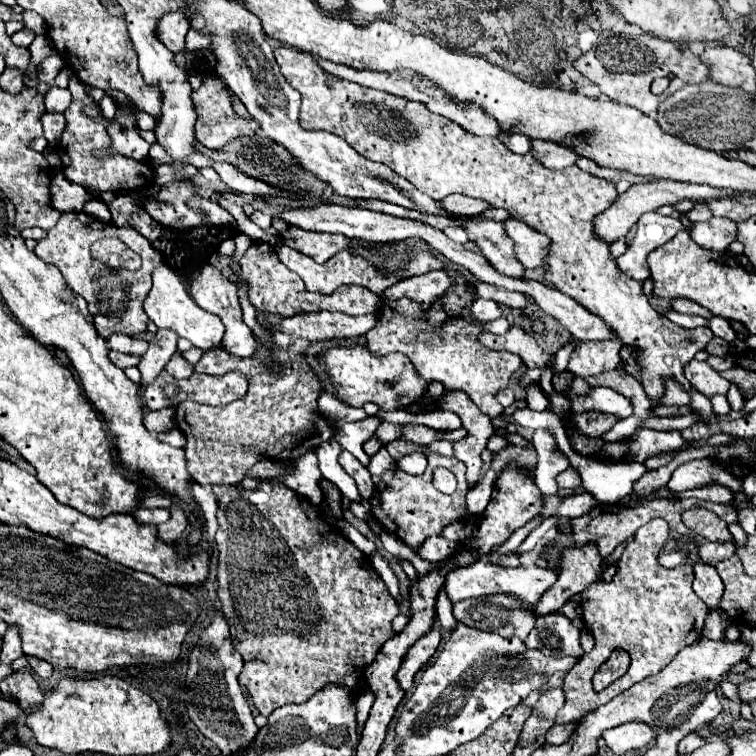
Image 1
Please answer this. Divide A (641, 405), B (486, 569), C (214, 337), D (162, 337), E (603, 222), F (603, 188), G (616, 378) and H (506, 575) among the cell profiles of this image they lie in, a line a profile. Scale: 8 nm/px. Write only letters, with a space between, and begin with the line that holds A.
A G
B H
C
D
E
F

